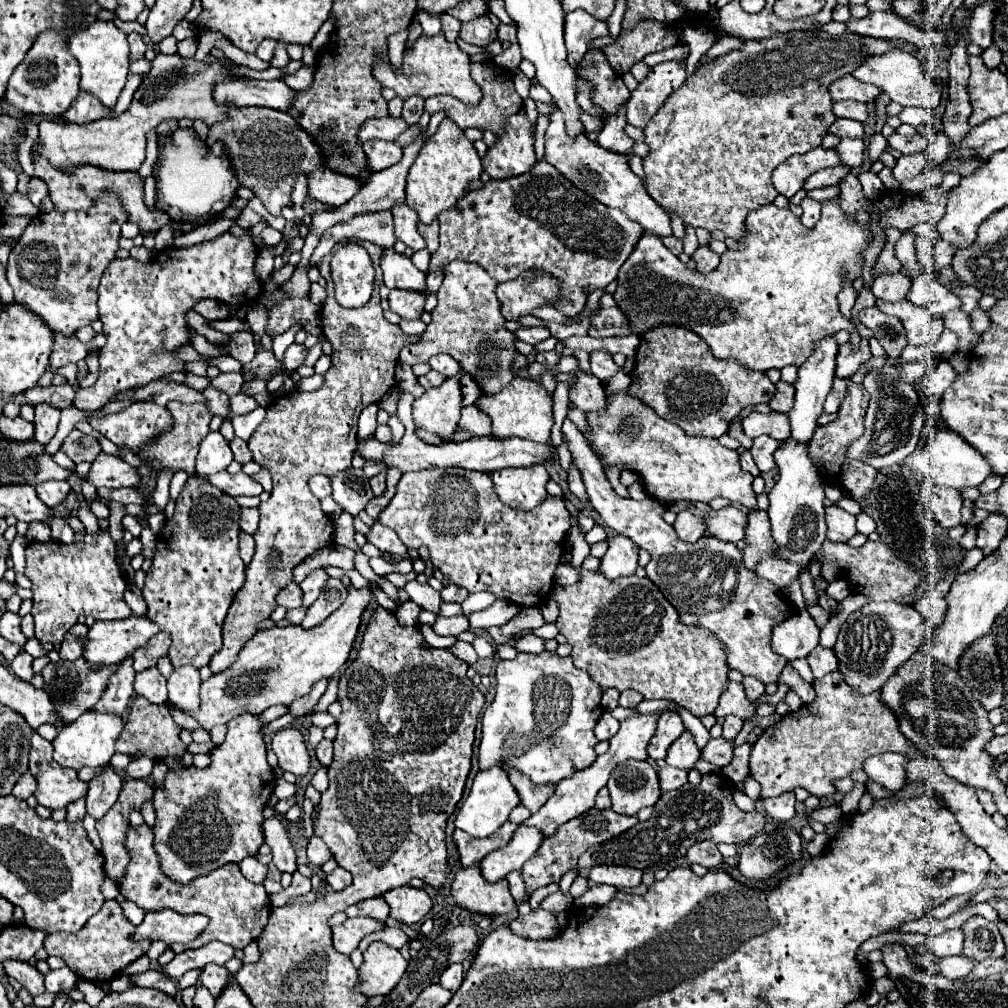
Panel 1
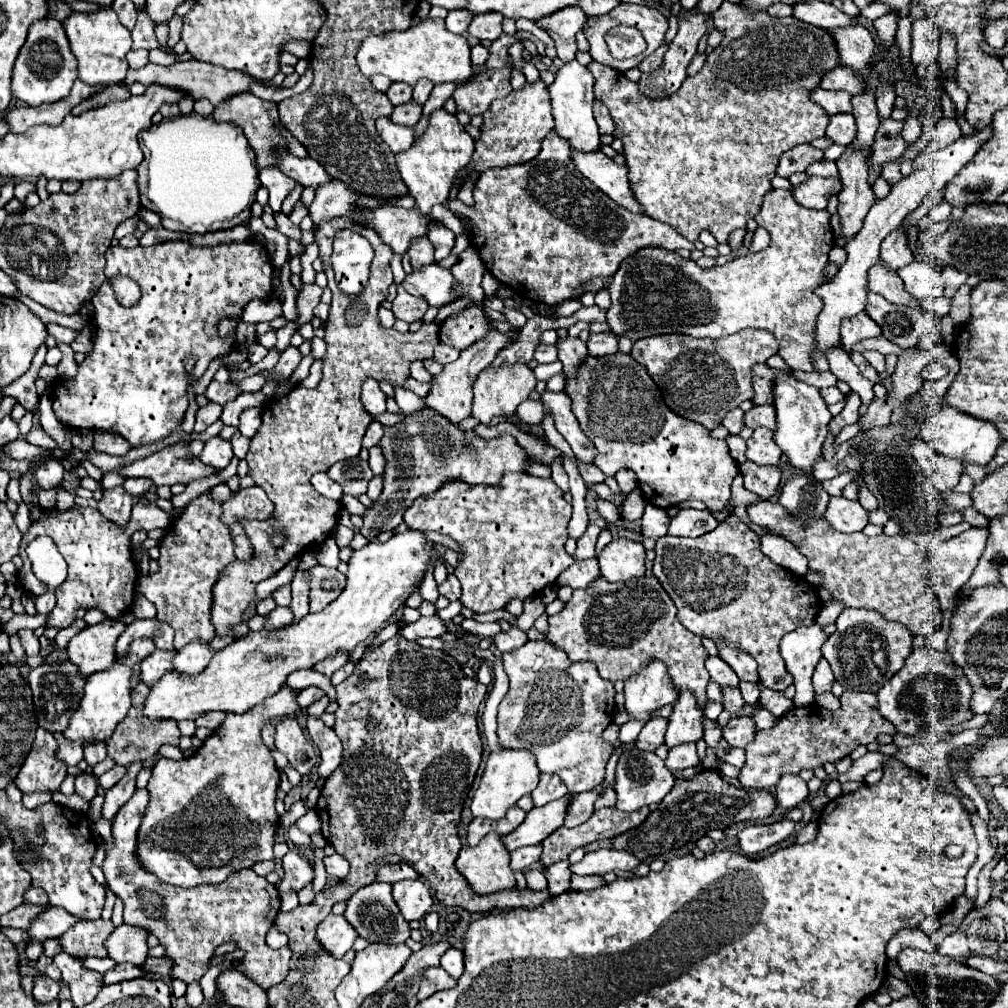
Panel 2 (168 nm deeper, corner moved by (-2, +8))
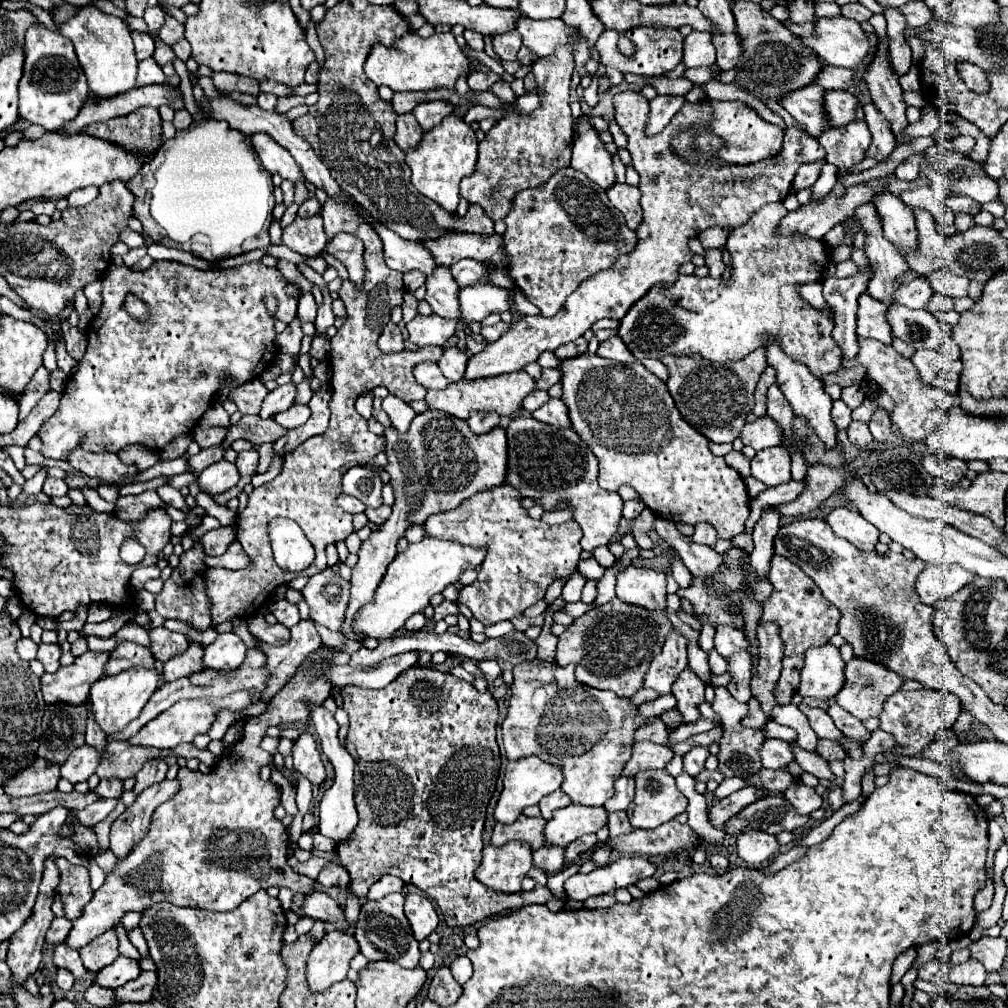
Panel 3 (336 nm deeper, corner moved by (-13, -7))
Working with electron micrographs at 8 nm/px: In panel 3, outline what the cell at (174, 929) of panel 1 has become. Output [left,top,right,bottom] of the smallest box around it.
[93,956,141,988]

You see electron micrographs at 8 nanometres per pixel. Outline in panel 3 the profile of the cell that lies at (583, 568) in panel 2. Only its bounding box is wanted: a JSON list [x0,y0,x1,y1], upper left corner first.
[579,558,605,580]

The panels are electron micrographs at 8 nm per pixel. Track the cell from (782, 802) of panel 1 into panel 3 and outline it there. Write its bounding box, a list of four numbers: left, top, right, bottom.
[785,782,823,814]

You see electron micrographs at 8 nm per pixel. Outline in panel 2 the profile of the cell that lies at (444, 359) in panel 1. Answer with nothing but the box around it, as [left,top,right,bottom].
[434,345,460,365]

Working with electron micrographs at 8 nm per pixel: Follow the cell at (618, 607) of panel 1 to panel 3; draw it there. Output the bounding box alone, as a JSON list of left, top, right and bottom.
[557,598,671,696]

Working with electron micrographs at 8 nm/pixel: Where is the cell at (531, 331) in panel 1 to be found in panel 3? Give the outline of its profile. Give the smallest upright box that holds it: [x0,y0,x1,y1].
[479,322,509,342]

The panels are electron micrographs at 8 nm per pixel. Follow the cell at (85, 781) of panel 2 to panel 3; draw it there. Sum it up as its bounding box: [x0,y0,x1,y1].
[95,780,123,798]

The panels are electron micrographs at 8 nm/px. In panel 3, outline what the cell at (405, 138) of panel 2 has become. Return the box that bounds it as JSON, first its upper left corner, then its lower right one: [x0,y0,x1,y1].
[395,114,423,150]

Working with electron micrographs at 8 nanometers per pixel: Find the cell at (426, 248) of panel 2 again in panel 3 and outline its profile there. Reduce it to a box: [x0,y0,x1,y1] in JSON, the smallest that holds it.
[425,266,461,318]

